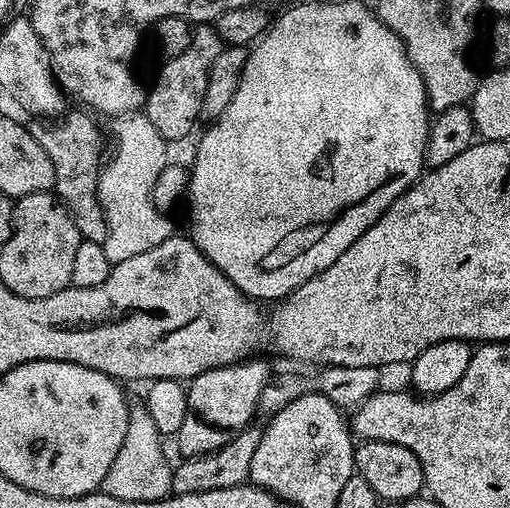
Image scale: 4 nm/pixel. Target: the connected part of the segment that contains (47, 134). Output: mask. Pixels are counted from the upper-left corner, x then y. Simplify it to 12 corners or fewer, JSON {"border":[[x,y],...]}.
{"border":[[65,111],[30,131],[81,240],[103,244],[100,128]]}

